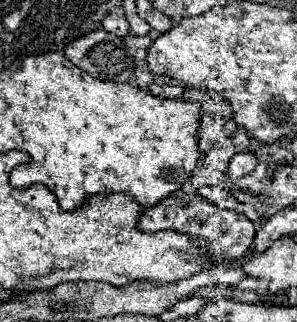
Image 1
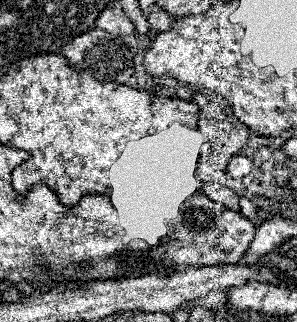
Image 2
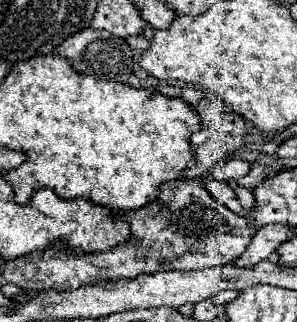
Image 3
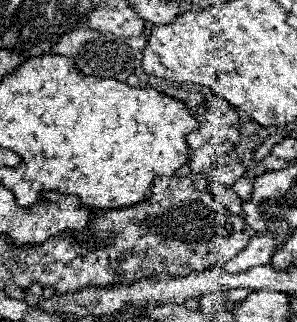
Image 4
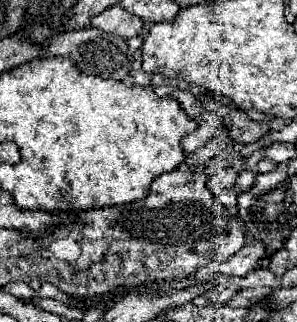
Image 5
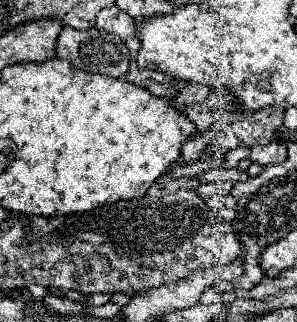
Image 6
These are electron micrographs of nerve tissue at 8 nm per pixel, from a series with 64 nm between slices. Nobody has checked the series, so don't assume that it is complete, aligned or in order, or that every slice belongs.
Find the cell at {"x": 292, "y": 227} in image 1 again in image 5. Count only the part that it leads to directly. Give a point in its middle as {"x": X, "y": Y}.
{"x": 246, "y": 260}

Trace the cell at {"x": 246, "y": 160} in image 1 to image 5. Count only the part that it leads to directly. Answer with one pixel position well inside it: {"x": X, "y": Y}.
{"x": 226, "y": 178}

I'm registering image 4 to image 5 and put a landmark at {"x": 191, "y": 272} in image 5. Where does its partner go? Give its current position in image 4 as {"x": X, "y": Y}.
{"x": 191, "y": 272}

